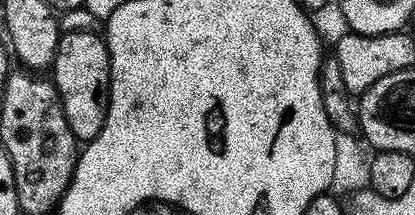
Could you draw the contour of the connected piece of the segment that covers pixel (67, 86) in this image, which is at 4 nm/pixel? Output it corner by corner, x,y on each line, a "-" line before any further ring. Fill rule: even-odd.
87,29
64,32
55,53
53,80
59,92
61,107
65,111
65,119
69,123
69,131
73,131
76,141
80,143
92,141
107,118
111,60
106,40

